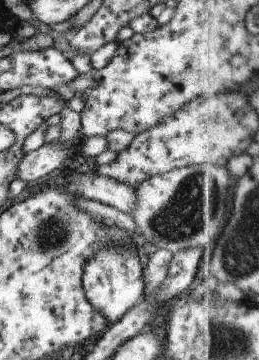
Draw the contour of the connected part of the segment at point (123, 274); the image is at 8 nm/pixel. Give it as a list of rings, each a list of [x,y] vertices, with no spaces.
[[[137,243],[134,246],[116,244],[116,248],[102,248],[86,262],[82,270],[82,288],[86,298],[94,306],[96,312],[104,314],[109,326],[138,304],[144,294],[144,278],[142,278],[138,251]]]

